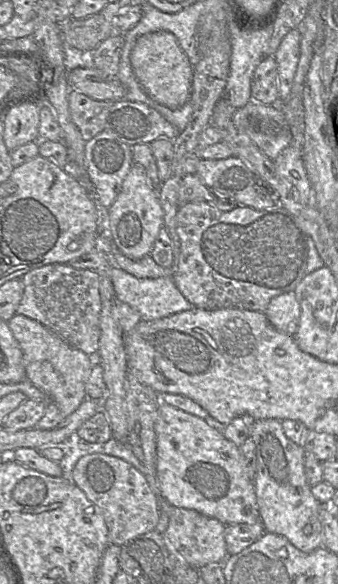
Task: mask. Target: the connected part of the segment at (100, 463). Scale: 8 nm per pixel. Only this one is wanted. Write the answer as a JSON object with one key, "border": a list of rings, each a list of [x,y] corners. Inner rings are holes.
{"border":[[[90,449],[77,459],[70,472],[70,480],[101,511],[110,544],[122,546],[137,536],[155,530],[160,518],[158,499],[143,473],[127,461]]]}

